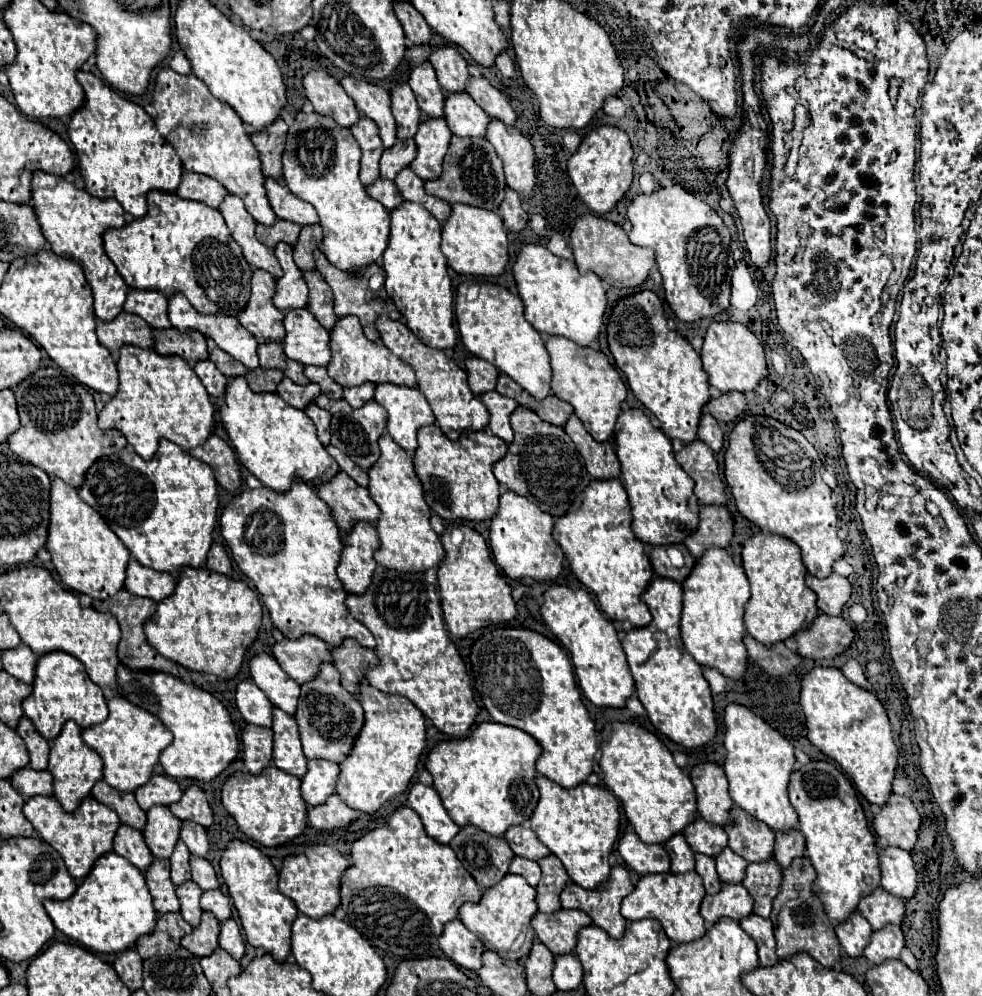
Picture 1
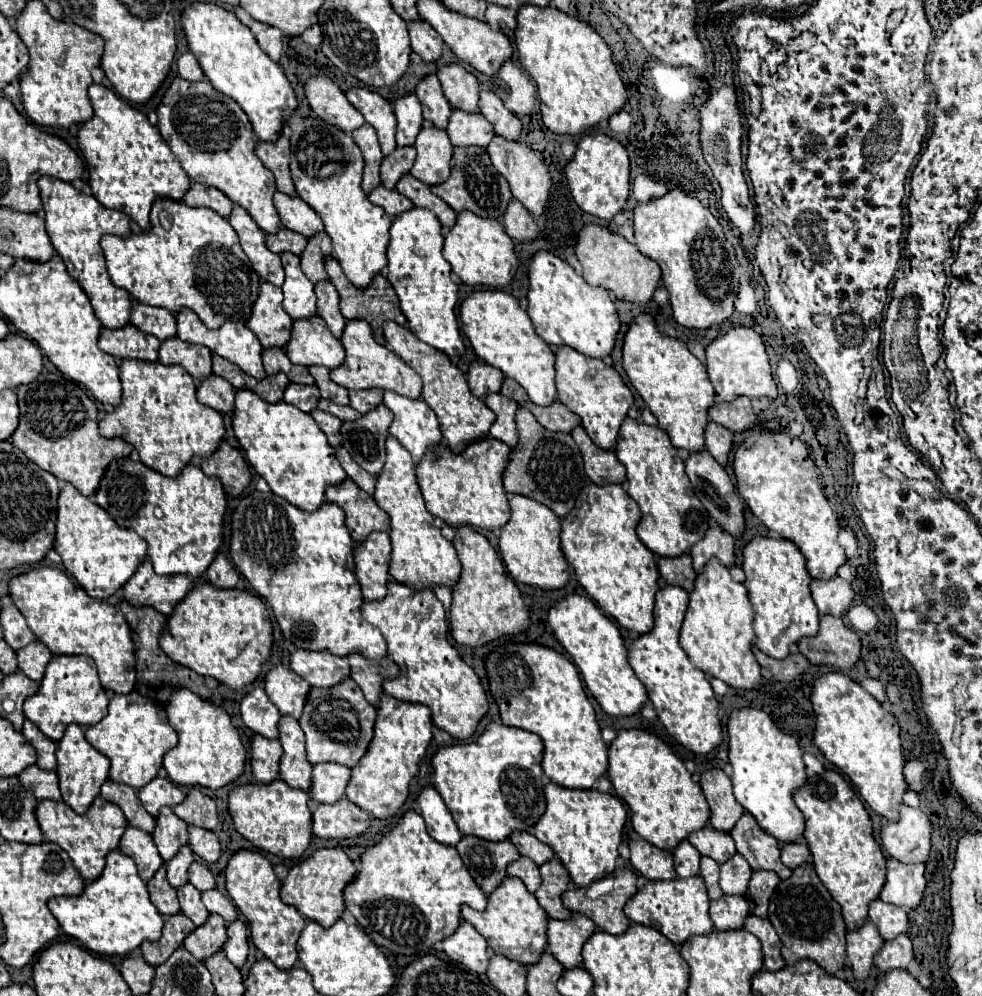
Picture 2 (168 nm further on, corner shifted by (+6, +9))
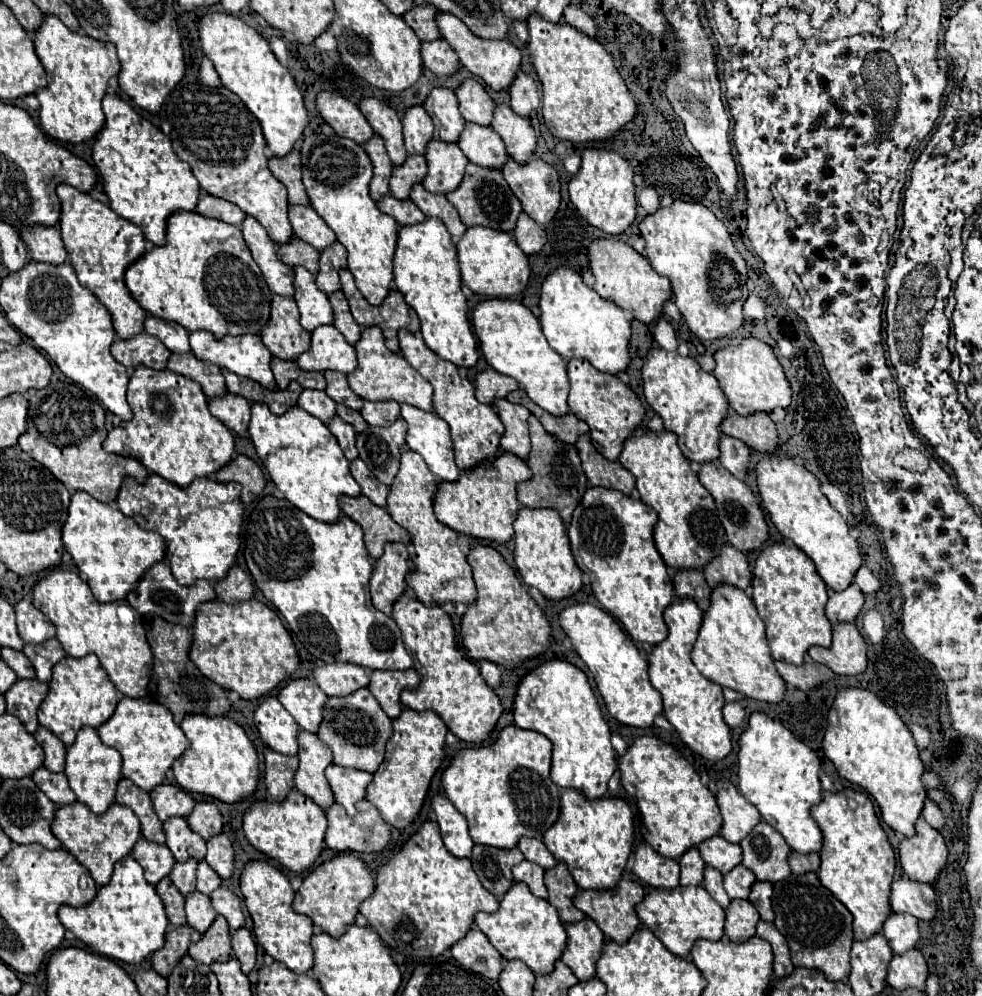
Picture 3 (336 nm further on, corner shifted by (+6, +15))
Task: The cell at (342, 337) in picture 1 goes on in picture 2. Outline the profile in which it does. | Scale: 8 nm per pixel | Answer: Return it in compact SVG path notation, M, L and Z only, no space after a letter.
M363 319L347 321L341 343L347 351L347 359L341 367L331 371L331 379L337 385L341 385L345 389L383 389L383 391L389 389L389 391L395 391L409 399L421 397L421 387L423 387L421 377L415 371L411 371L407 367L407 363L401 357L397 357L391 349L375 343L373 329L369 327L367 321L363 321Z

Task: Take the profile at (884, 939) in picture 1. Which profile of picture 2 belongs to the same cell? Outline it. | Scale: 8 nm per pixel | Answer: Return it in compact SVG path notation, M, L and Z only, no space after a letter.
M899 935L893 941L885 941L883 949L875 957L875 965L879 967L881 973L893 971L893 969L905 969L909 967L913 959L913 945L907 935Z

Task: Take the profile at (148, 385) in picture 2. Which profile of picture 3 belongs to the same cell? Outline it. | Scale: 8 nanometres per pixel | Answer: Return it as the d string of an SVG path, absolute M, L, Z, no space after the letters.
M137 365L129 379L127 401L133 411L133 421L121 421L121 425L107 433L103 441L105 451L135 457L147 471L179 487L187 487L195 477L215 473L233 459L233 433L209 413L207 397L197 381L169 369L155 371Z

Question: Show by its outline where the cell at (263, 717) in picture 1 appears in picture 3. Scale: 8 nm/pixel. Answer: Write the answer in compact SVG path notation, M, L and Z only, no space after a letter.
M265 697L255 713L253 713L255 727L261 733L261 739L277 753L283 755L297 755L297 733L299 725L295 719L285 711L285 707L277 701L277 697Z

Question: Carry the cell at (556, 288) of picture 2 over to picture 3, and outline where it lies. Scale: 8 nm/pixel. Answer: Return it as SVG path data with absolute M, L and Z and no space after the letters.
M567 267L553 269L543 285L539 297L541 329L549 345L563 357L587 359L595 369L605 373L619 373L629 363L629 335L631 323L627 313L613 301L597 295L589 285L583 283L581 275Z

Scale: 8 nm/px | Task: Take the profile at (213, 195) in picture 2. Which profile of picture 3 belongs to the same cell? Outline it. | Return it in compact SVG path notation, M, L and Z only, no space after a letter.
M199 193L199 203L197 203L197 213L205 215L205 217L215 217L221 219L225 223L231 225L241 225L245 213L241 213L241 209L221 197L209 195L209 193Z

